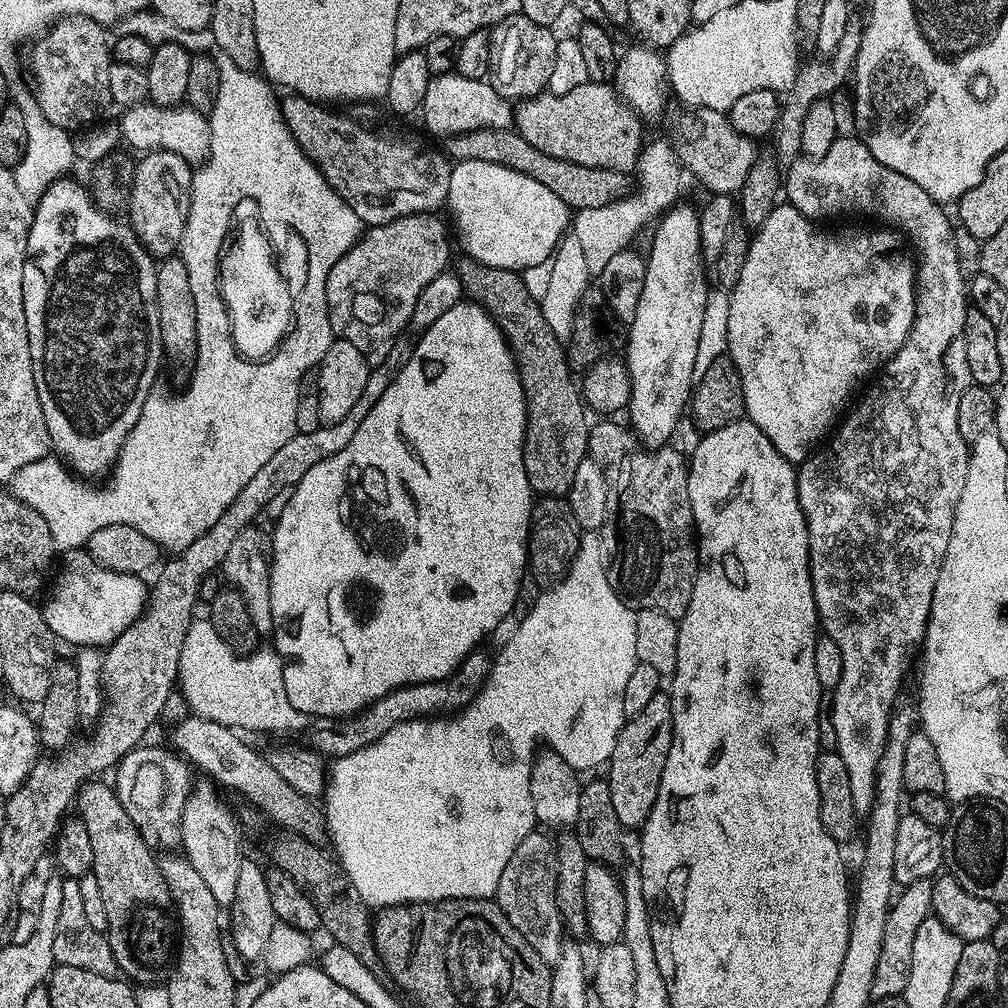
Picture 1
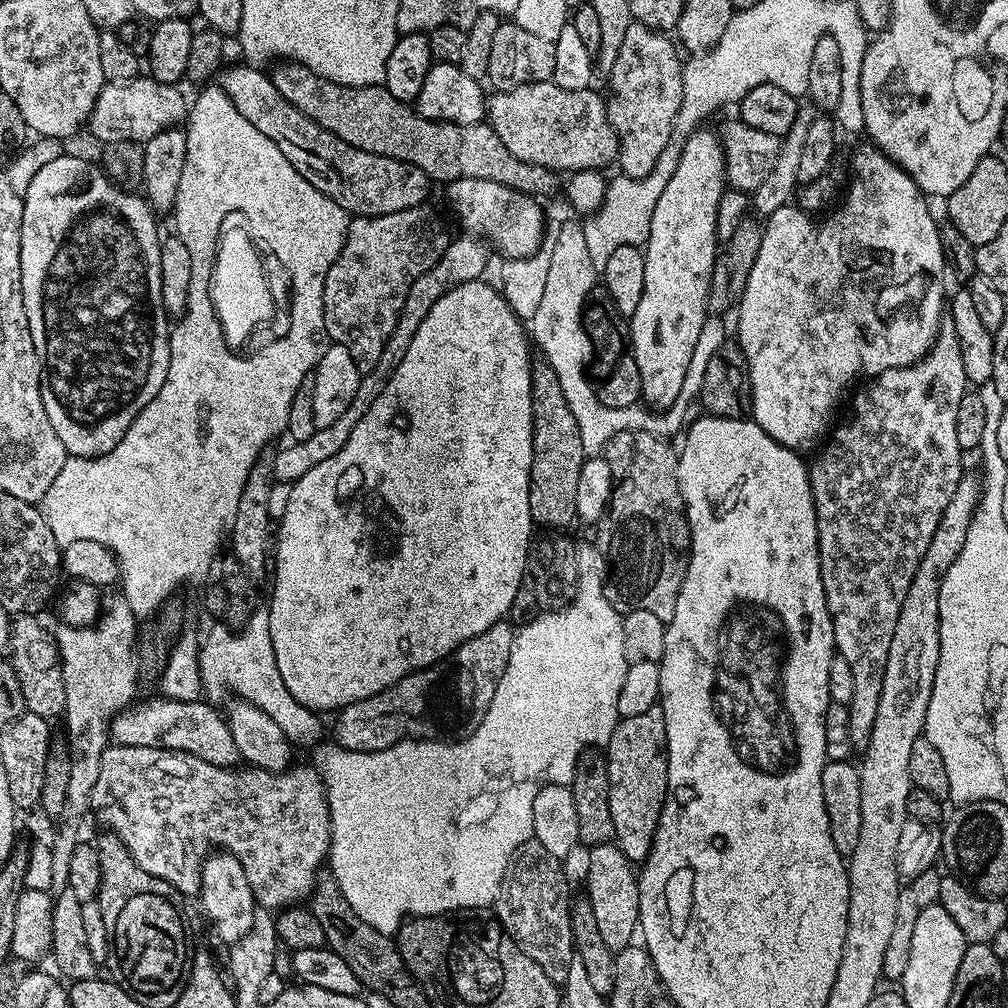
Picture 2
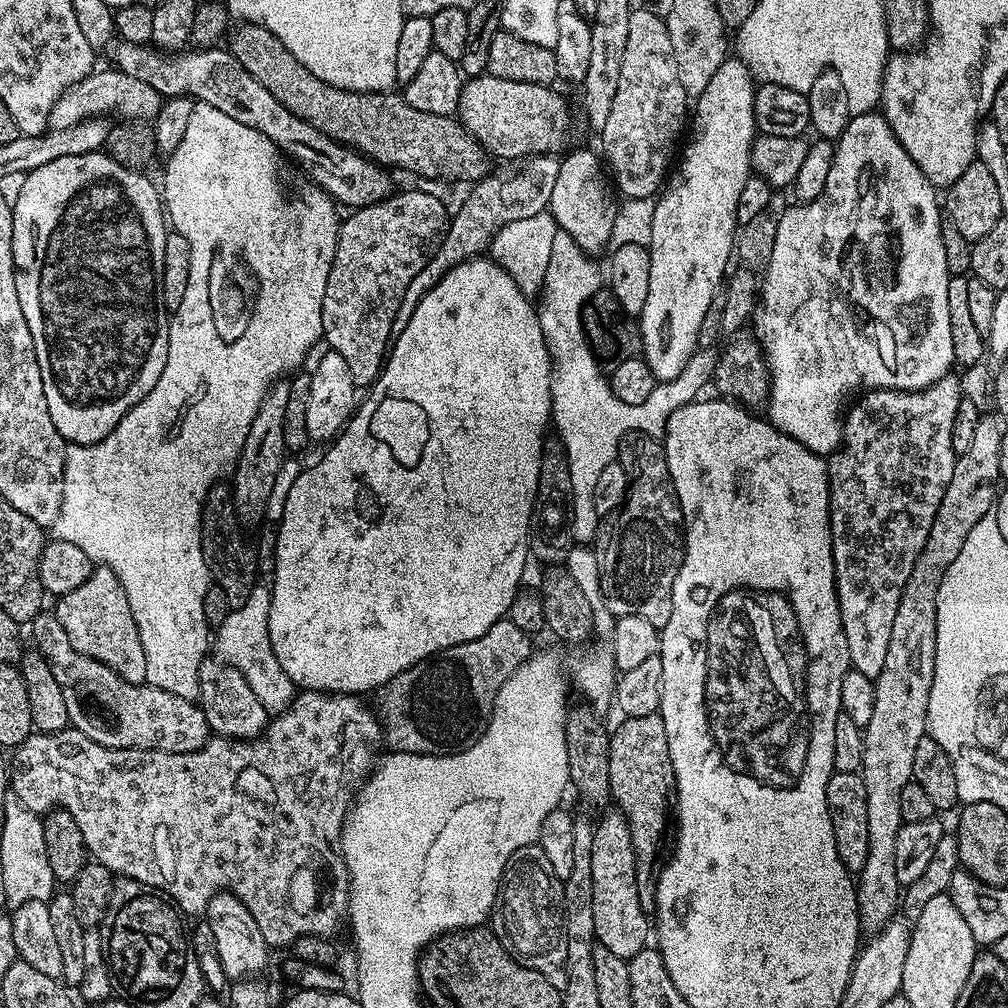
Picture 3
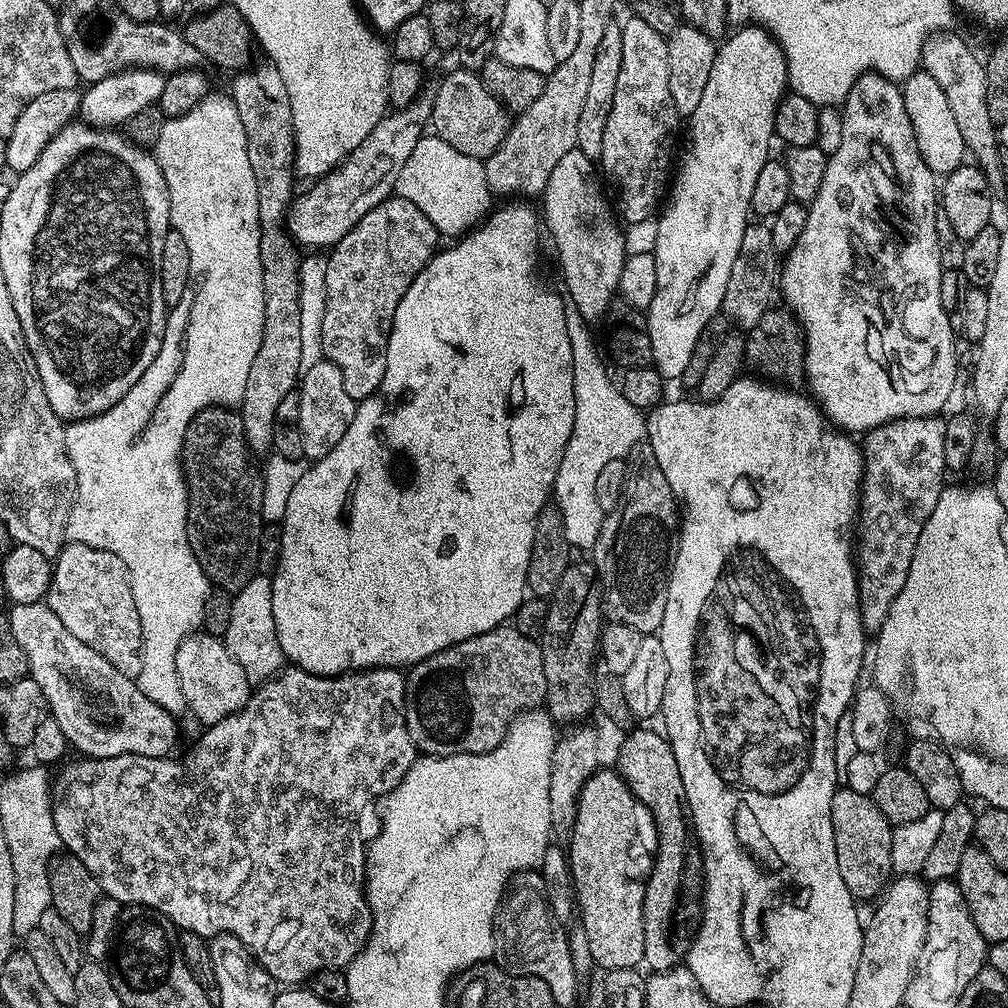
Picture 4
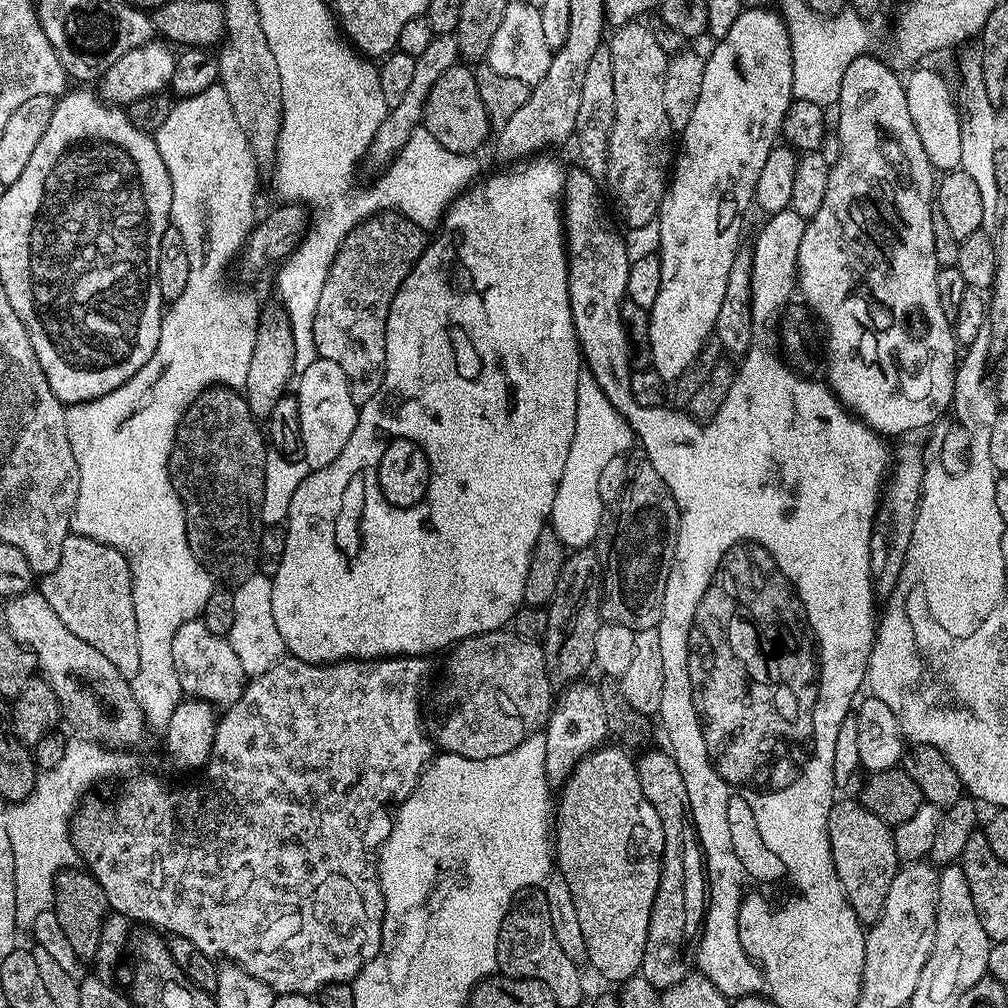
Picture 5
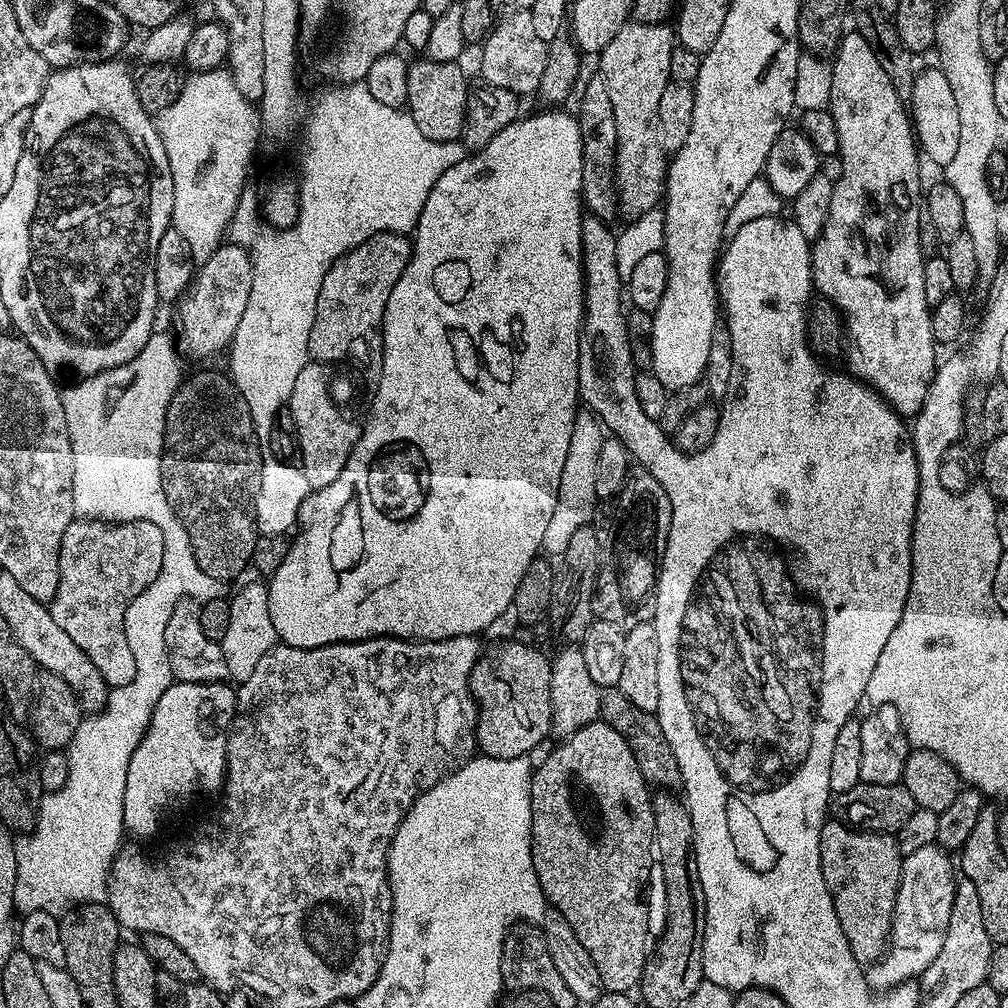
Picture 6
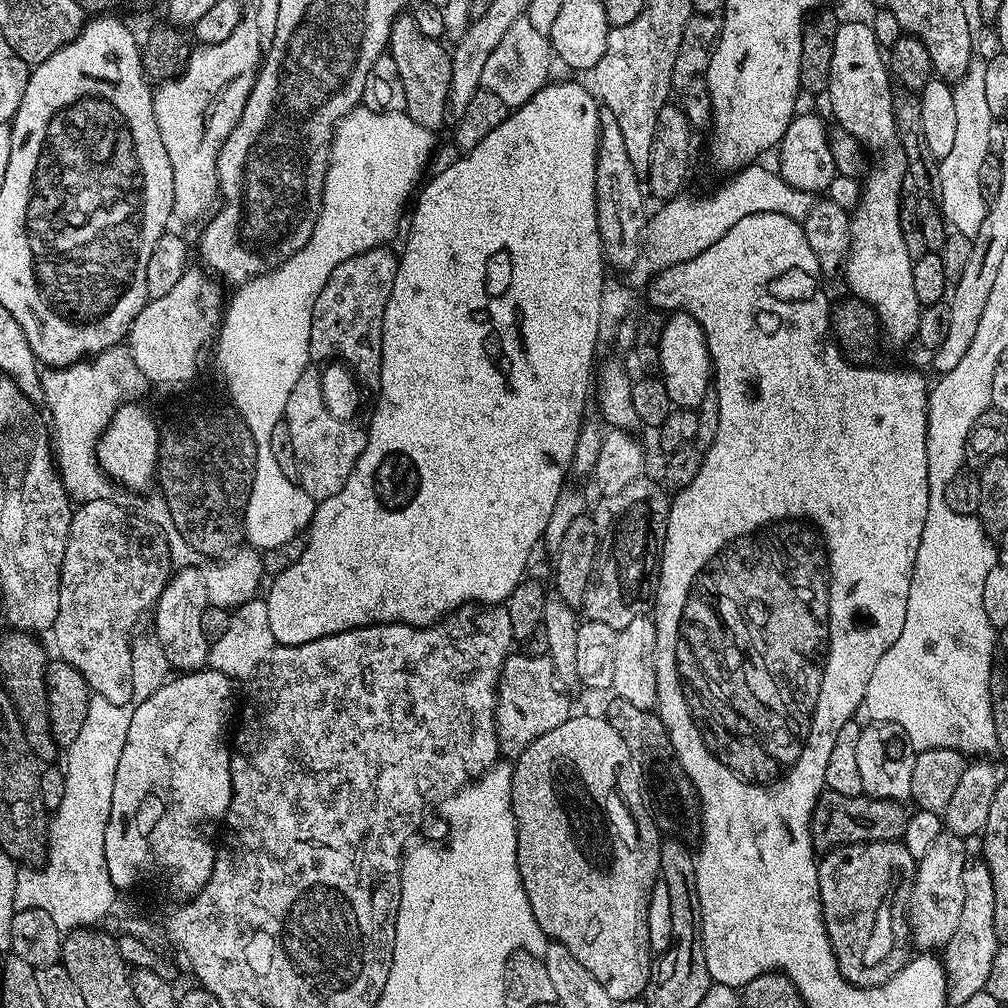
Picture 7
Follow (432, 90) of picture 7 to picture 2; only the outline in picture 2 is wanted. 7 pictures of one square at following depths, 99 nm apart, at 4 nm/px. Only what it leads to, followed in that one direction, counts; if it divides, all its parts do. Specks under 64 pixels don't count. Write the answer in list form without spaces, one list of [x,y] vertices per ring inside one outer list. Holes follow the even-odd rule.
[[[551,80],[506,88],[487,97],[486,120],[502,138],[506,150],[524,162],[534,162],[560,174],[604,170],[607,164],[617,163],[620,143],[608,121],[605,97],[592,91],[591,87],[562,90]]]

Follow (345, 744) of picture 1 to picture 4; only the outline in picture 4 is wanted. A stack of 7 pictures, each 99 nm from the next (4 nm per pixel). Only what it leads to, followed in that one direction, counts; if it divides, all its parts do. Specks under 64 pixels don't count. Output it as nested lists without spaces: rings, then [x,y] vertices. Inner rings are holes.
[[[508,622],[499,624],[494,630],[486,630],[486,634],[466,638],[466,642],[458,642],[407,669],[404,678],[404,721],[417,753],[425,756],[457,756],[489,752],[504,737],[510,722],[508,711],[515,706],[516,700],[535,688],[544,688],[539,643],[512,626]]]

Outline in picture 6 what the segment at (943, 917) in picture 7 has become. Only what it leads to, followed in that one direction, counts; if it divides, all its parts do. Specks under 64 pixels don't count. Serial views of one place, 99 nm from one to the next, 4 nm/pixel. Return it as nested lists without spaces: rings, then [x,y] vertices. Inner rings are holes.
[[[937,843],[921,846],[914,854],[904,856],[888,946],[884,955],[866,968],[868,984],[875,991],[887,992],[889,988],[915,981],[924,975],[930,962],[938,958],[942,942],[946,942],[946,926],[950,926],[950,910],[954,906],[958,879],[953,857],[951,860],[948,856],[951,855]]]

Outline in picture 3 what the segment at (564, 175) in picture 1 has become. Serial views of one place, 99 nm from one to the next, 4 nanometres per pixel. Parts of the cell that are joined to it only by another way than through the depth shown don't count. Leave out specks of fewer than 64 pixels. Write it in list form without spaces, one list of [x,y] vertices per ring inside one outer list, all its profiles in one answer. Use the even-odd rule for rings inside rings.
[[[237,23],[226,37],[226,47],[231,56],[242,62],[245,70],[254,74],[254,78],[262,82],[262,86],[266,86],[266,90],[270,90],[270,94],[282,102],[282,106],[286,106],[286,110],[314,126],[314,130],[381,166],[393,164],[428,180],[467,182],[478,181],[490,171],[488,153],[456,116],[439,116],[414,110],[414,106],[405,102],[403,95],[396,93],[395,96],[392,90],[351,92],[330,86],[310,74],[310,70],[306,70],[306,66],[302,66],[302,62],[298,62],[290,50],[280,45],[279,38],[261,24]]]

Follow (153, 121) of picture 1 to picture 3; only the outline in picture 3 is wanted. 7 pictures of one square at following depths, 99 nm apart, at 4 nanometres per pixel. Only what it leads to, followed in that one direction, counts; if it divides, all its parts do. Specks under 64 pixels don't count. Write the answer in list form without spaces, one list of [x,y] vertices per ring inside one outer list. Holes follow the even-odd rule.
[[[94,70],[82,82],[70,86],[54,102],[54,106],[48,115],[48,128],[51,131],[70,130],[70,126],[82,123],[83,120],[103,117],[104,112],[113,112],[116,118],[127,122],[129,120],[142,120],[145,122],[155,121],[162,98],[146,82],[138,82],[138,78],[130,78],[130,74],[119,70],[112,72],[100,72]]]

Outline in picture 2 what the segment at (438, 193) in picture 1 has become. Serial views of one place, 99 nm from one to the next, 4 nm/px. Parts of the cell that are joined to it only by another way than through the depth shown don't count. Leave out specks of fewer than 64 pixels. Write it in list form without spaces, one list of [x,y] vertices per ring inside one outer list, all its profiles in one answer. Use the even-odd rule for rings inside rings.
[[[256,66],[243,67],[225,67],[219,73],[219,87],[223,88],[230,102],[234,102],[238,114],[242,114],[242,118],[246,118],[254,130],[266,134],[266,138],[270,138],[270,142],[274,142],[274,146],[286,154],[294,170],[298,170],[298,174],[310,182],[310,186],[338,202],[338,206],[342,206],[353,217],[394,214],[398,210],[421,207],[427,201],[424,199],[428,196],[430,181],[418,166],[358,150],[350,146],[350,142],[342,142],[342,138],[330,134],[330,130],[322,130],[318,122],[306,118],[298,106],[290,106],[290,102],[278,94],[271,75],[264,73],[263,76],[260,73],[263,71]]]

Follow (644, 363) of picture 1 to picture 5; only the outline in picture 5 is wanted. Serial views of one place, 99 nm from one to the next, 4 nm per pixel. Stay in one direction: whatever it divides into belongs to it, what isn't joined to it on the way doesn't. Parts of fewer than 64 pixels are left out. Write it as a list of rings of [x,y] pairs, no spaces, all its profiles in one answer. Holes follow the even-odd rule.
[[[745,7],[738,14],[734,26],[730,26],[726,35],[715,41],[716,49],[707,53],[702,94],[698,94],[698,106],[694,106],[694,114],[690,114],[690,122],[686,122],[679,137],[679,147],[681,144],[684,149],[681,152],[679,149],[675,157],[668,190],[660,203],[660,285],[648,321],[652,367],[665,382],[676,381],[698,358],[708,336],[713,335],[718,309],[722,306],[722,298],[726,298],[730,266],[734,266],[736,253],[742,248],[740,231],[744,224],[740,219],[748,207],[753,207],[752,195],[754,186],[758,186],[758,174],[770,150],[777,147],[784,115],[794,99],[788,27],[779,11],[769,8]]]

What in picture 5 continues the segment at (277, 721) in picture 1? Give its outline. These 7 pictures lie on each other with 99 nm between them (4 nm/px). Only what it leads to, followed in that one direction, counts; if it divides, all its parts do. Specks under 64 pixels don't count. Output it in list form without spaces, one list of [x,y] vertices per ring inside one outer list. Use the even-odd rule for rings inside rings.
[[[257,574],[246,578],[246,582],[235,585],[233,600],[234,624],[230,627],[226,639],[230,642],[230,646],[234,646],[234,654],[238,654],[238,662],[242,662],[245,677],[266,674],[270,666],[274,666],[286,655],[282,634],[278,634],[278,625],[274,623],[271,575]]]

